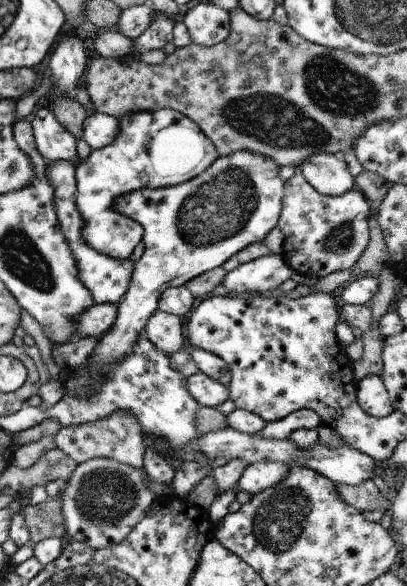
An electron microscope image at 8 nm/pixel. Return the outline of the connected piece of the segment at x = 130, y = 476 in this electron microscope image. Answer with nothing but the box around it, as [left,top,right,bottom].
[62,458,156,549]

